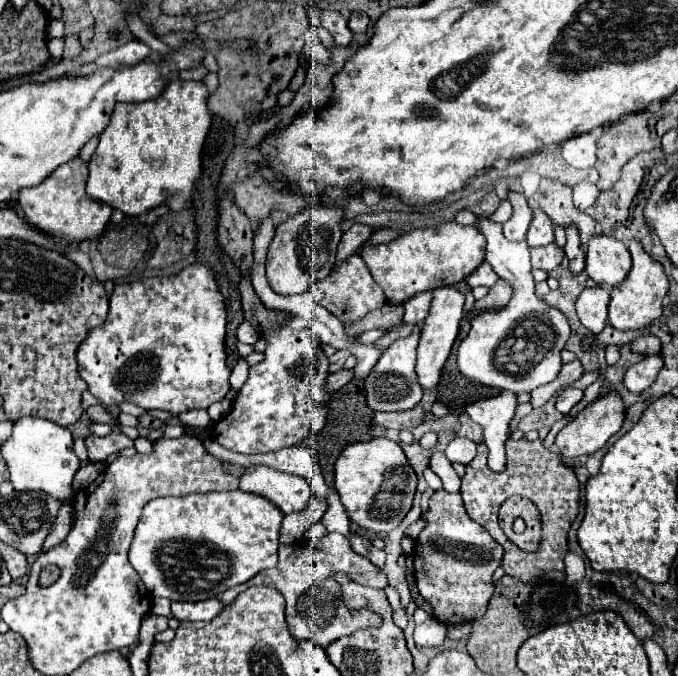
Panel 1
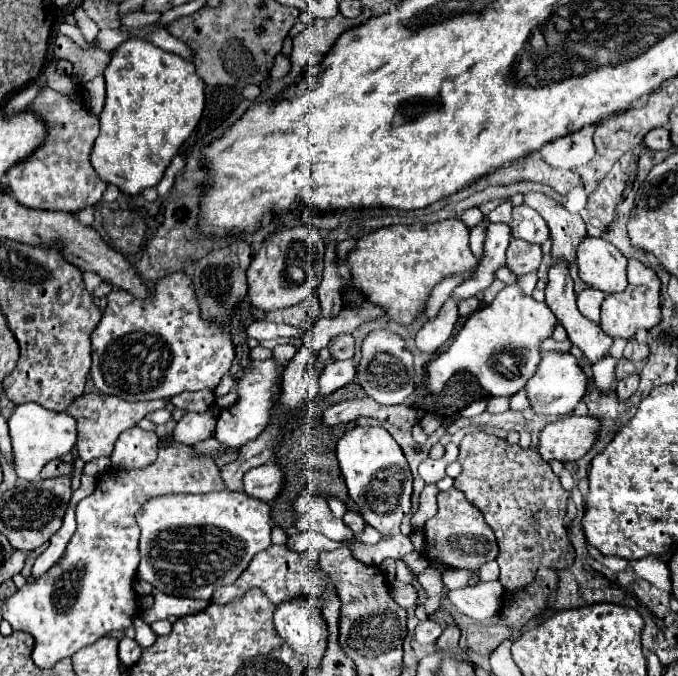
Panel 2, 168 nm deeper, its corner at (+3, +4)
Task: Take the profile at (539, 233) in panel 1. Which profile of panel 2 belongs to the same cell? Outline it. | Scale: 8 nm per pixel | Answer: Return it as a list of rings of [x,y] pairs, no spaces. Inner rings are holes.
[[[520,204],[512,208],[512,222],[508,224],[512,230],[514,238],[532,242],[532,244],[542,244],[544,240],[548,240],[548,226],[544,222],[544,218],[540,218],[540,214],[536,214],[536,210]]]

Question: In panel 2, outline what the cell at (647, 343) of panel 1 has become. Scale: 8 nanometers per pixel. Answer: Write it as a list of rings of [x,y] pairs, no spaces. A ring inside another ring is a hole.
[[[634,338],[628,340],[628,344],[624,348],[624,358],[632,360],[632,362],[642,362],[644,358],[648,358],[648,354],[650,354],[650,348],[646,344],[636,342]]]

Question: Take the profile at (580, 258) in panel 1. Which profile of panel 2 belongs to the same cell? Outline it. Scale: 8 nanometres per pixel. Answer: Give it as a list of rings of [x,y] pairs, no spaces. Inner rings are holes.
[[[564,262],[554,264],[554,266],[550,268],[550,272],[548,272],[546,304],[548,304],[548,308],[552,310],[552,314],[558,318],[558,322],[566,328],[568,338],[570,338],[576,346],[580,346],[580,348],[582,348],[582,352],[586,354],[586,358],[588,358],[592,364],[594,364],[594,362],[598,362],[600,358],[610,356],[610,348],[612,348],[612,342],[614,342],[614,340],[612,340],[608,334],[604,334],[604,332],[600,330],[600,326],[598,326],[598,324],[590,322],[588,318],[584,318],[584,316],[580,314],[580,310],[578,310],[578,306],[576,306],[574,282],[572,282],[572,278],[570,278],[570,274],[568,274],[568,266],[566,266]]]

